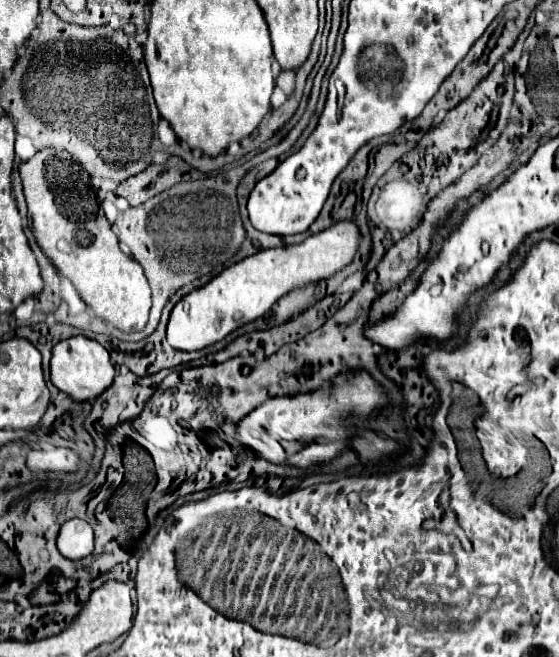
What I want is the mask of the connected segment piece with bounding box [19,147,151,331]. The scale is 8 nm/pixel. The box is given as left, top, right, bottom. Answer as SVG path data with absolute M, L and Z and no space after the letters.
M43 149L33 155L33 159L19 165L23 191L29 207L29 217L33 221L33 235L43 249L43 253L57 265L59 273L63 273L75 285L81 299L93 309L97 317L107 323L113 323L121 331L141 331L147 323L151 309L151 289L143 275L143 269L133 257L125 255L119 249L119 241L111 231L111 225L97 201L95 189L87 181L87 173L79 161L75 161L67 151L59 149Z

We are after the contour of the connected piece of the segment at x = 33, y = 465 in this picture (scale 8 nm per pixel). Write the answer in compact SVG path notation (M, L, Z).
M55 449L55 451L31 451L27 457L27 467L31 471L75 471L77 455L71 449Z

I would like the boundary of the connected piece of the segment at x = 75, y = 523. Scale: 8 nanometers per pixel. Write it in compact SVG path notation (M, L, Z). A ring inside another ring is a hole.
M71 519L71 521L63 523L63 527L59 531L57 547L59 547L61 555L65 555L71 561L91 555L91 551L93 551L91 525L81 521L81 519Z

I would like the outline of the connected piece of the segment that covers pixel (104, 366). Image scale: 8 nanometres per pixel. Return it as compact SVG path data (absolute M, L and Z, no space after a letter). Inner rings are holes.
M83 335L77 337L69 337L59 341L53 347L53 357L51 357L51 383L71 395L75 401L91 401L97 397L97 393L103 393L103 389L107 389L107 385L111 385L113 377L115 377L115 369L111 365L109 353L107 349Z

